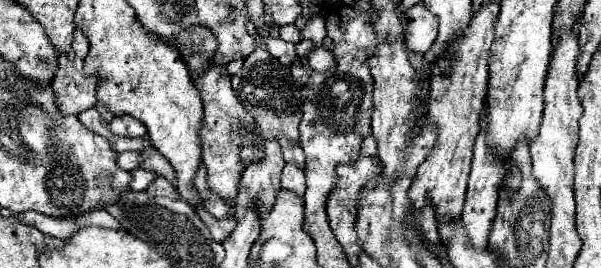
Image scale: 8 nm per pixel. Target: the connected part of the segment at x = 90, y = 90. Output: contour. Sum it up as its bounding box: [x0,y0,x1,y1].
[50,29,98,115]

